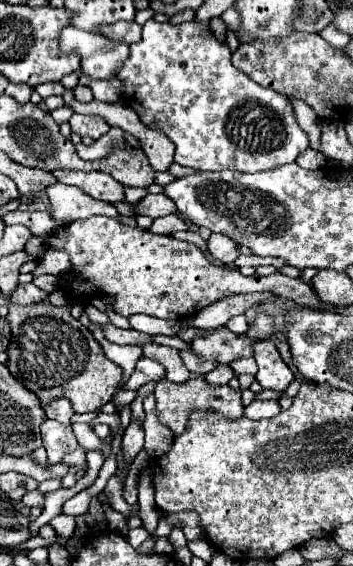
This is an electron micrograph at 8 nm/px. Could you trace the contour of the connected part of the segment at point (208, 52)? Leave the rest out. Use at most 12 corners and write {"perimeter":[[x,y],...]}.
{"perimeter":[[195,21],[117,71],[175,163],[257,173],[309,147],[291,101]]}

